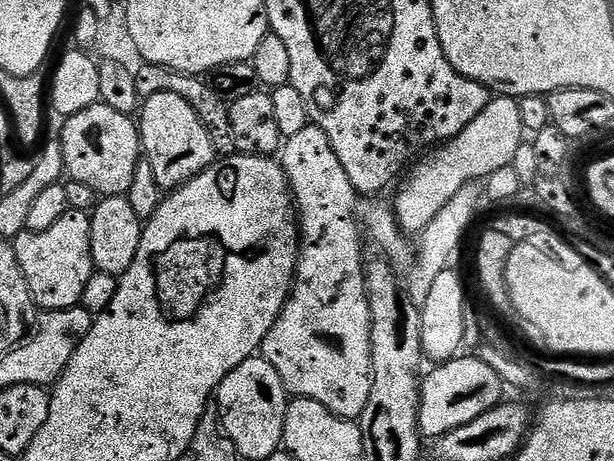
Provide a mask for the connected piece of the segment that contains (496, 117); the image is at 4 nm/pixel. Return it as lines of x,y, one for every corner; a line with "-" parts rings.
493,96
482,115
478,115
478,119
470,123
470,127
463,129
460,136
451,137
449,141
431,150
433,161
428,155
421,156
420,165
413,164
407,170
403,178
404,186
396,197
396,205
394,204
396,222
405,234
423,233
426,226
436,218
438,211
442,211
446,203
450,203
450,199
454,199
454,195
464,189
465,182
483,182
499,168
511,166
518,147
525,144
525,141
526,130
522,123
519,100
515,97

